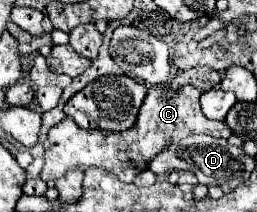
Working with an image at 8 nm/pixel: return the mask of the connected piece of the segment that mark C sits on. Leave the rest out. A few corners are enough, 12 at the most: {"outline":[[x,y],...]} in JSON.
{"outline":[[153,86],[129,132],[49,130],[41,180],[103,168],[133,182],[191,134],[229,138],[201,92]]}

